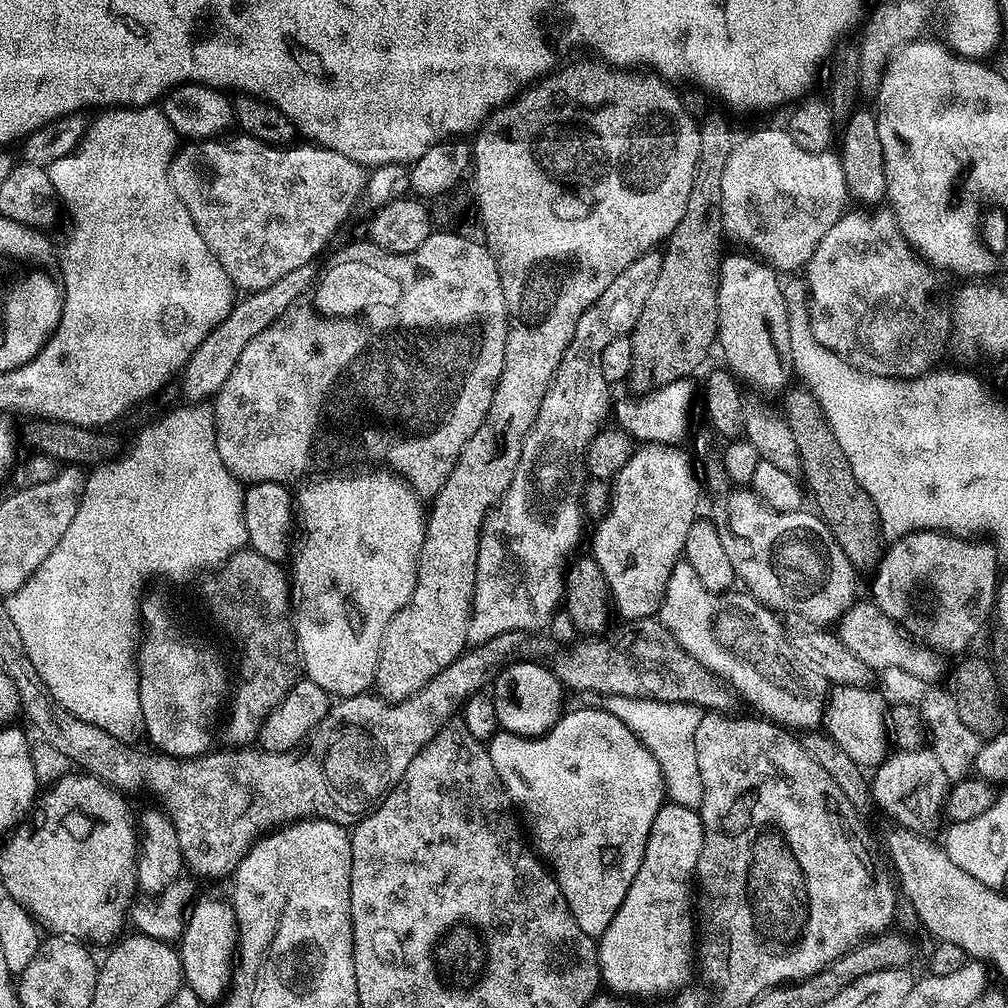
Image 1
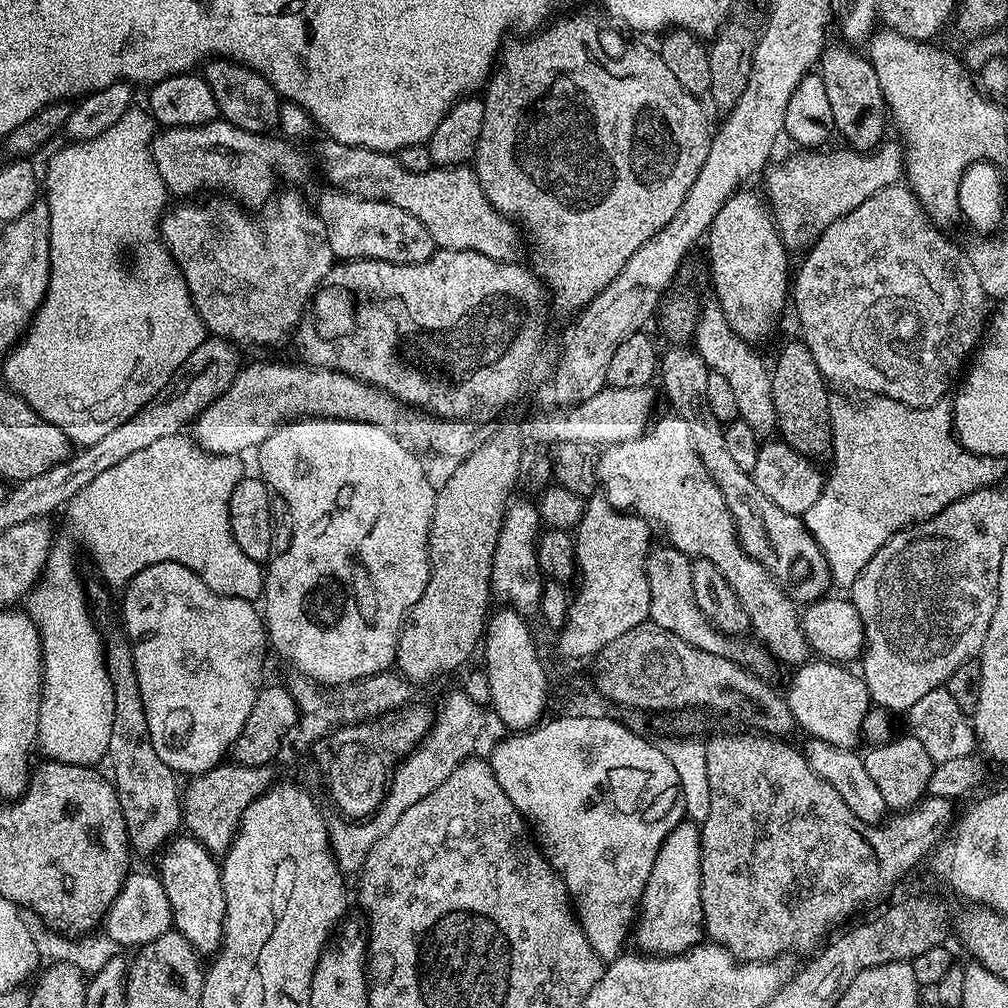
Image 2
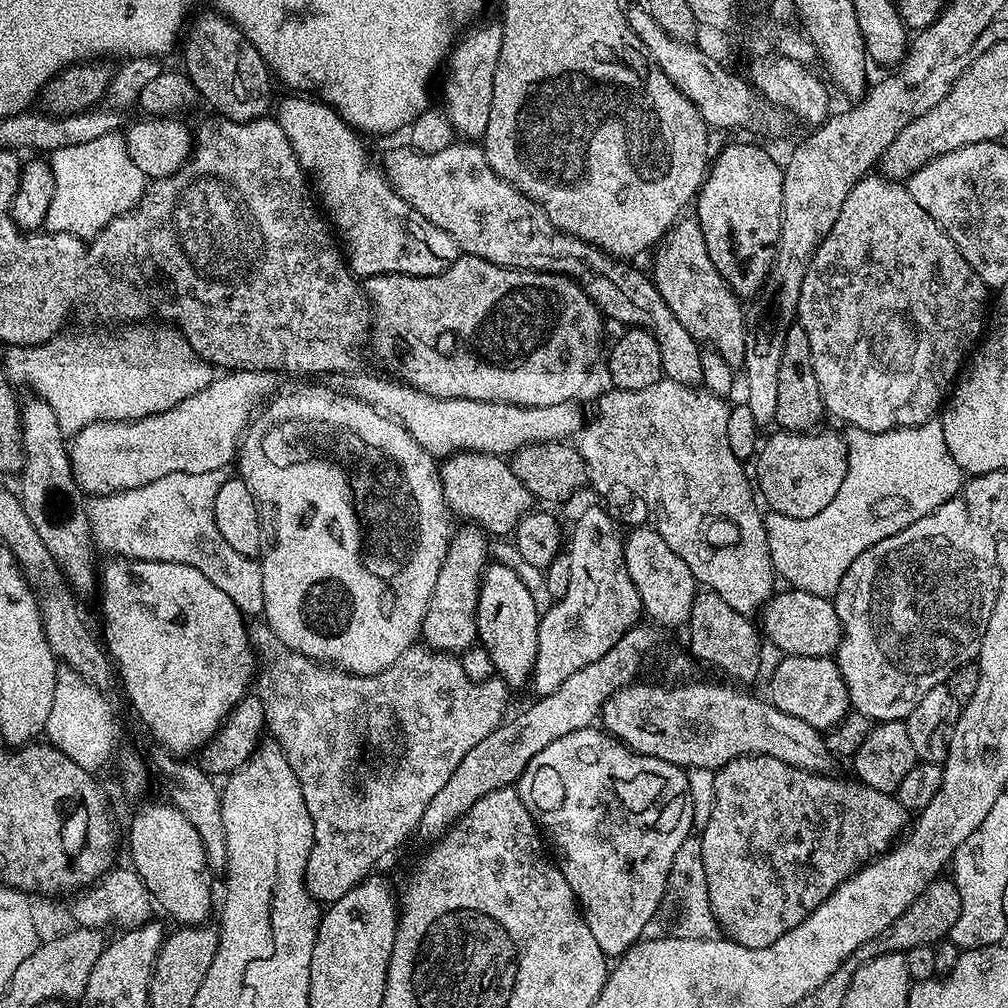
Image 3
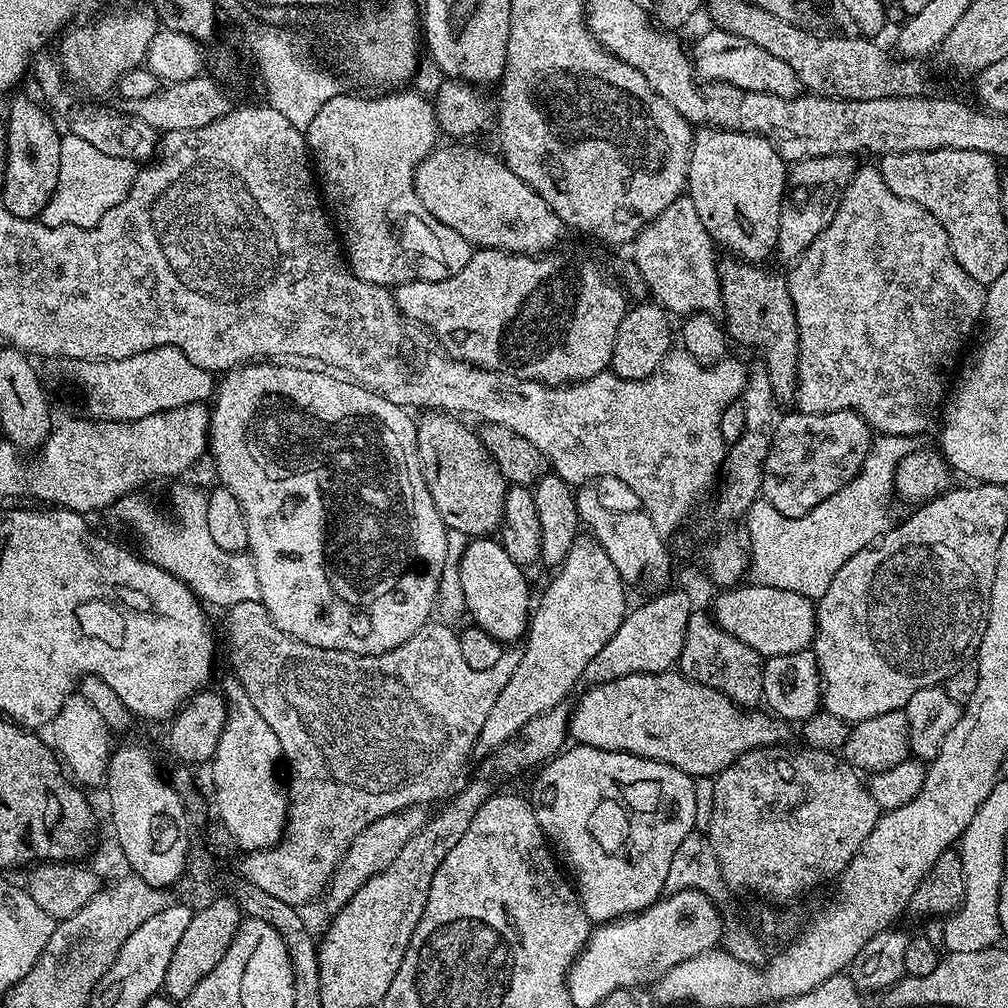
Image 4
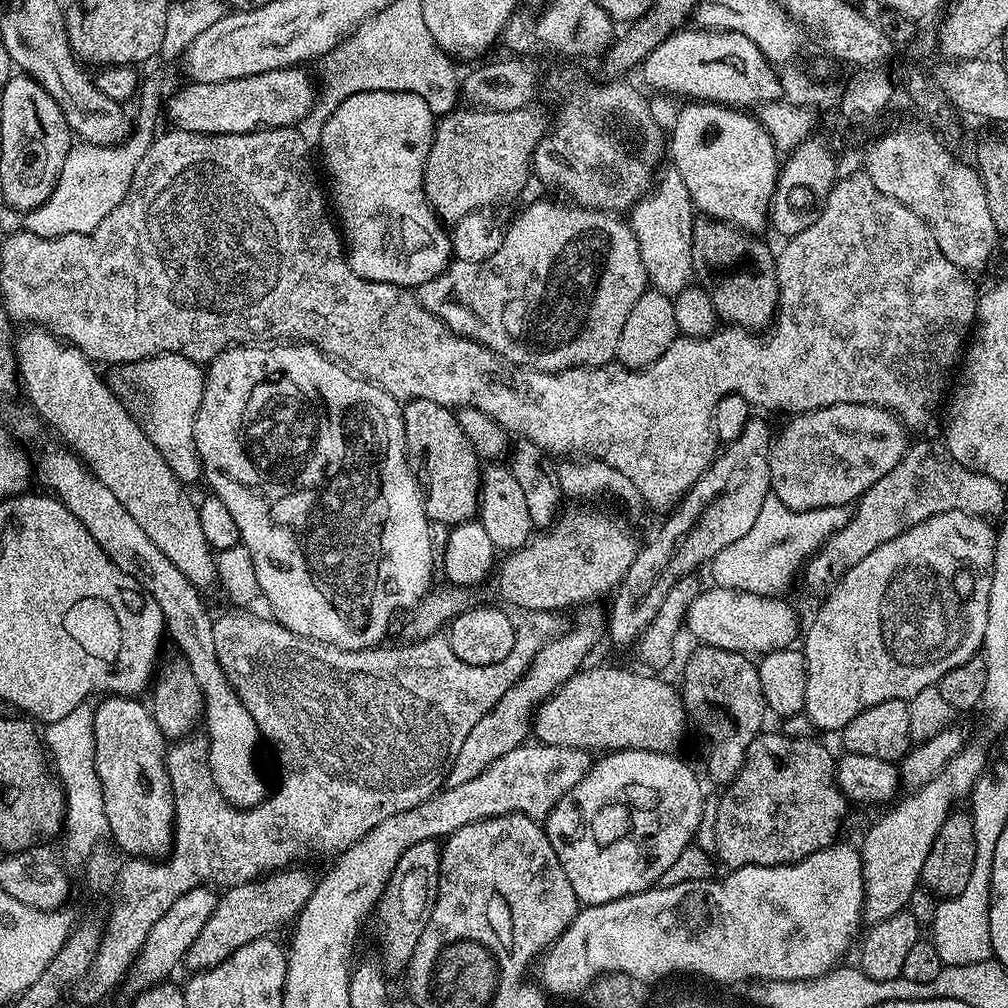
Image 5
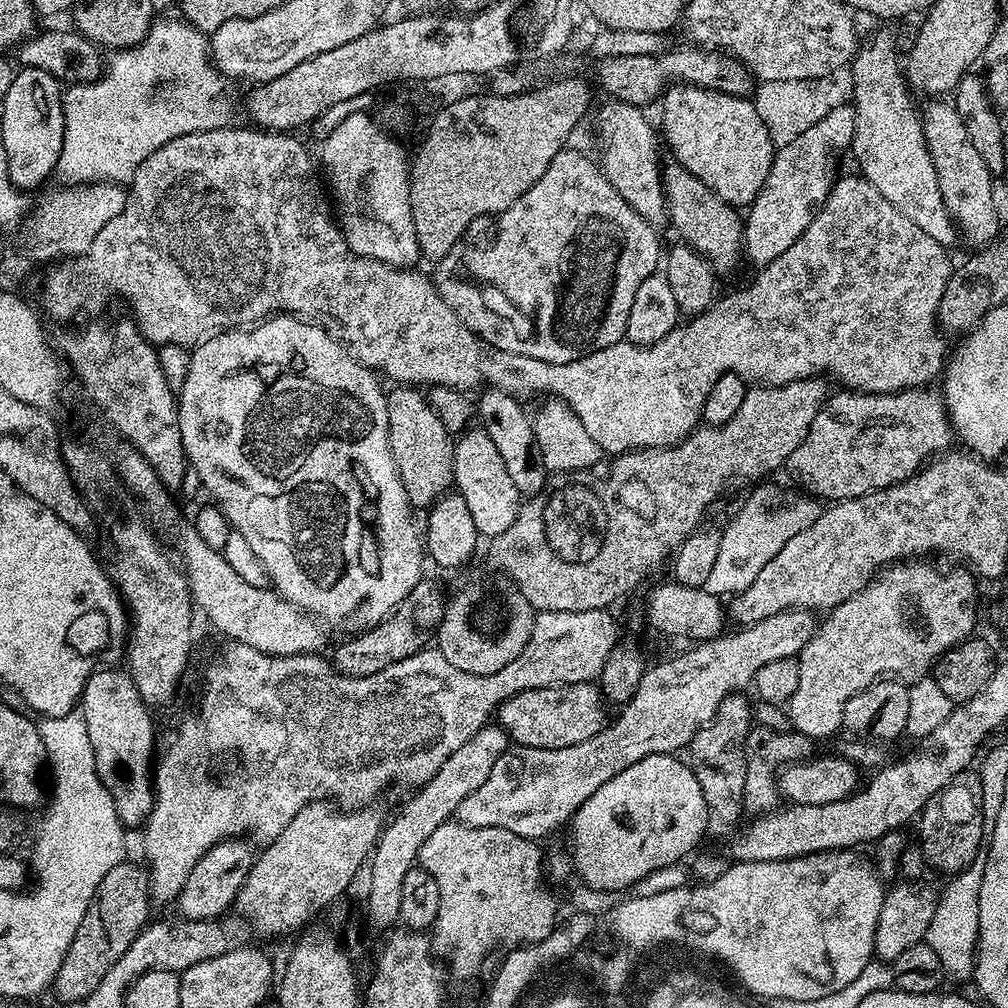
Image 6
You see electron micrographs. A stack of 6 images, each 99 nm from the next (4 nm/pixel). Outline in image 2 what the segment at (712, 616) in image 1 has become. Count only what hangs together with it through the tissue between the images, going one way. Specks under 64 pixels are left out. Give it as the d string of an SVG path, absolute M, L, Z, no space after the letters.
M671 546L653 547L648 553L647 574L650 582L651 623L662 626L662 630L670 630L670 634L678 634L682 642L694 646L698 650L706 650L706 654L728 656L731 660L740 660L740 640L725 636L708 621L706 614L698 610L698 602L694 602L694 582L692 581L692 560L685 552Z

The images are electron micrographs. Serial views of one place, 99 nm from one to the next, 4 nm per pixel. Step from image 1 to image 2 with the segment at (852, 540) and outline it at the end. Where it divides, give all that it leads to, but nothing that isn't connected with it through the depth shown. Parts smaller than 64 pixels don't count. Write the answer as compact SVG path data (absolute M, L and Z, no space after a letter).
M796 338L781 350L771 374L776 424L784 443L809 458L827 457L832 451L832 423L828 409L830 388L803 339Z

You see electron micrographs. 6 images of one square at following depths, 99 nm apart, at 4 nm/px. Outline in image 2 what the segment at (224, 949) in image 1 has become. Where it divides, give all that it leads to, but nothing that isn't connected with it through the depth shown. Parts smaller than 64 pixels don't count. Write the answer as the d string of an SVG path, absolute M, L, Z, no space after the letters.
M180 834L168 841L159 860L160 884L166 890L166 896L170 898L175 931L183 934L186 942L190 942L190 946L194 946L196 952L201 954L219 952L224 937L226 898L222 890L221 865L217 857L207 852L195 836Z

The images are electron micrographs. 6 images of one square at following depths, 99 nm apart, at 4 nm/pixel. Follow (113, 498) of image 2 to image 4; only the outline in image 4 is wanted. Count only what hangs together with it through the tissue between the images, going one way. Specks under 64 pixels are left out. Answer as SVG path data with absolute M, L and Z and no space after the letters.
M180 484L172 492L172 512L176 520L163 520L152 504L139 500L139 495L121 496L114 505L114 513L132 528L144 547L143 555L151 564L165 568L184 581L205 605L217 604L221 610L232 608L238 602L259 600L258 570L251 555L244 552L227 552L214 542L210 526L206 523L208 492L192 484Z

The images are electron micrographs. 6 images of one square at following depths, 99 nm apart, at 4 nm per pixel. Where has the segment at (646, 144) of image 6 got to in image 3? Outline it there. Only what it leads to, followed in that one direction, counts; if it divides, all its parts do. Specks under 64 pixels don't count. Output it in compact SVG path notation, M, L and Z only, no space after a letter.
M681 218L668 229L666 242L655 249L656 261L650 267L650 275L662 294L666 306L674 310L674 318L690 330L697 342L709 340L711 347L733 366L743 365L746 346L750 342L750 328L744 325L741 301L728 283L714 270L710 254L706 254L706 242L702 238L700 222L695 218Z

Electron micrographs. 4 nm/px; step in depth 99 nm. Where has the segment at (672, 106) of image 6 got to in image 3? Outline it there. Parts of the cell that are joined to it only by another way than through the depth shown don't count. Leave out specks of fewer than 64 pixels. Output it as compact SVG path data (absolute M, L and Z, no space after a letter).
M734 144L718 158L711 161L704 183L694 201L695 219L700 222L706 254L714 262L714 270L722 274L728 287L737 297L752 296L761 291L768 278L768 271L776 258L776 243L782 226L782 178L784 169L764 148L756 144Z

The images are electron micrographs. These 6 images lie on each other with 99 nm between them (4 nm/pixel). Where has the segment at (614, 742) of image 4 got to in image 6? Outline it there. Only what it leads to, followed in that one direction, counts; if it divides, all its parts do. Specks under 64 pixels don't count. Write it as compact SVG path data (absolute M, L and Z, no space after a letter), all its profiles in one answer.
M595 683L535 688L514 694L498 709L498 724L521 748L561 748L586 742L598 735L602 693Z

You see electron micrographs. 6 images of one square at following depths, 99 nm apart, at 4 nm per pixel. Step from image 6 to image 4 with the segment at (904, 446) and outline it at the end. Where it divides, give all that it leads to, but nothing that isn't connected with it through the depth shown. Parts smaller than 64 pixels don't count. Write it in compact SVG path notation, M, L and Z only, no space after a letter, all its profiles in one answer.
M802 412L781 415L774 430L770 454L766 454L764 477L760 487L763 499L790 518L810 514L814 506L826 502L830 494L838 494L862 470L866 454L874 439L873 429L857 412Z

